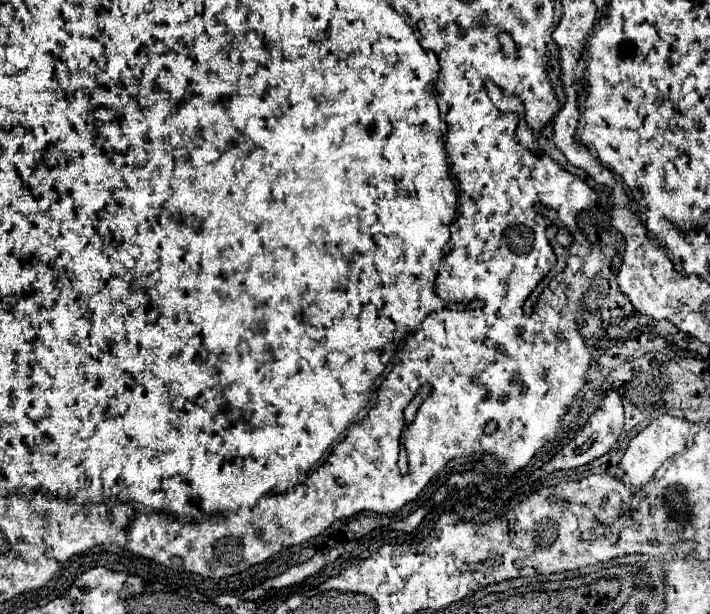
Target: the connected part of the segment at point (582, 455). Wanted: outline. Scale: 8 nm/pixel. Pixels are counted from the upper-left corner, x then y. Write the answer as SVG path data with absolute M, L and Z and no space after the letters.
M608 390L596 414L586 422L586 426L566 444L546 466L548 470L566 468L566 452L578 454L580 464L588 464L594 458L604 456L612 444L618 440L624 426L624 406L616 390Z

